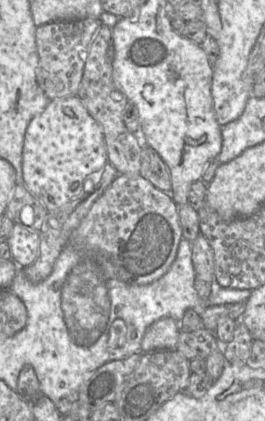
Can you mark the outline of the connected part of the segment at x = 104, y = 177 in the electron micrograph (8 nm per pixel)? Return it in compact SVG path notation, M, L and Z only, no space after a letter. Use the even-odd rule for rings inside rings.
M107 162L98 172L90 175L84 182L83 189L78 196L61 206L60 208L48 212L44 219L40 236L40 251L37 259L30 266L23 269L25 277L32 283L39 283L46 279L53 271L56 260L58 259L62 250L68 244L72 232L80 225L82 220L88 214L93 203L104 193L110 186L117 174L115 167Z

